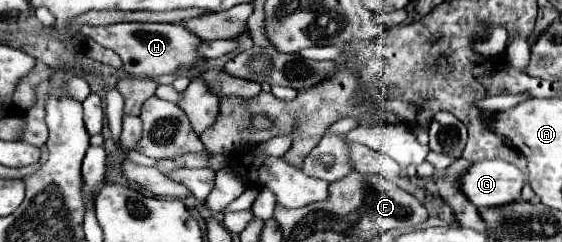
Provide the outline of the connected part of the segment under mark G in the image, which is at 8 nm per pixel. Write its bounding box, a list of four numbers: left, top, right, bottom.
[458,160,526,206]

